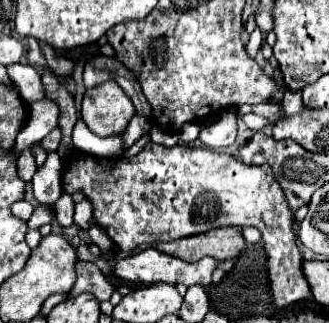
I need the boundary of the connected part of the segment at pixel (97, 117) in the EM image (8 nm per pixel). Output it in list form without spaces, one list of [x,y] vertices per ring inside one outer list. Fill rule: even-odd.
[[[107,80],[85,92],[81,118],[97,136],[123,132],[133,116],[135,106],[131,104],[131,98],[117,86],[115,80]]]

